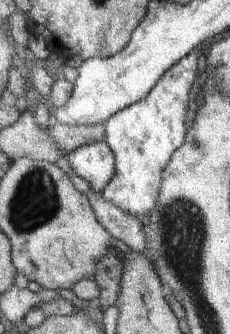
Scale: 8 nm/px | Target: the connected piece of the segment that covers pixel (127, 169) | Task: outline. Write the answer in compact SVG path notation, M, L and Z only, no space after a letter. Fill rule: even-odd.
M196 47L188 57L178 61L162 75L162 79L156 83L150 95L146 95L146 99L126 107L106 121L105 141L114 153L116 173L103 193L108 201L122 207L126 213L146 216L152 209L156 209L164 171L187 137L190 91L198 77L200 54L200 47Z

